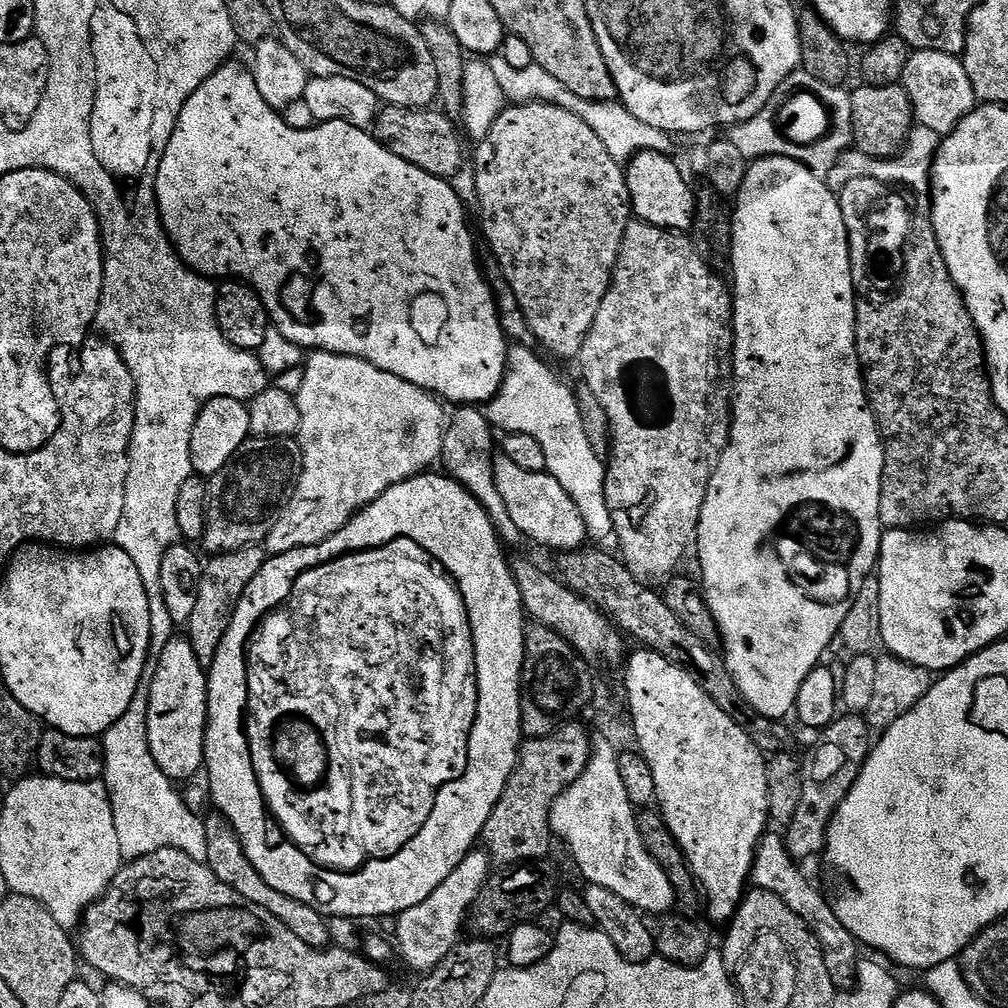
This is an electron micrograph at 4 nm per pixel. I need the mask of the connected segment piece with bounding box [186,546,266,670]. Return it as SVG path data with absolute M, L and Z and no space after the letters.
M253 546L233 552L221 552L213 555L209 559L212 561L204 564L204 577L200 579L198 590L198 606L194 606L194 614L190 614L186 635L194 646L194 654L198 654L198 662L202 662L205 670L211 668L218 658L222 638L226 638L226 630L230 630L230 622L238 610L238 602L242 602L246 594L246 586L250 586L254 574L262 570L265 559L265 549Z

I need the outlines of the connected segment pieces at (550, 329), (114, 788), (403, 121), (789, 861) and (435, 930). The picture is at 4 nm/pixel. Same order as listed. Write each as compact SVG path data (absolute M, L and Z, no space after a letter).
M512 104L505 107L499 118L494 122L494 126L486 134L484 140L479 141L476 147L476 200L480 203L480 216L484 219L484 236L488 239L488 244L492 247L492 252L495 259L498 261L500 269L504 272L504 277L508 279L508 285L514 290L514 294L518 298L518 306L522 306L522 314L526 314L526 322L530 322L530 330L536 336L536 344L539 347L544 347L546 351L553 352L556 356L561 356L562 359L568 360L579 357L582 346L586 342L586 338L590 334L590 330L594 326L594 318L598 318L598 310L602 306L602 302L608 293L608 287L612 285L612 272L616 269L618 262L618 254L620 247L624 241L624 235L628 229L630 221L633 219L632 199L630 198L630 190L628 189L628 178L625 169L618 162L614 162L614 158L610 158L610 150L606 150L606 146L602 146L598 134L594 134L594 130L590 130L590 126L586 126L586 122L582 122L582 118L578 118L578 114L574 114L570 110L566 110L562 106L554 106L553 104Z
M147 687L134 694L129 709L102 736L104 774L102 783L110 794L114 810L114 827L118 830L118 846L122 846L125 861L131 862L163 848L177 848L190 858L207 861L208 842L204 820L192 813L192 808L180 797L177 785L154 762L146 722L150 714Z
M381 107L376 117L374 135L380 144L398 158L426 170L426 174L434 174L438 178L451 181L464 168L464 144L460 141L461 129L453 117L443 111L428 108Z
M772 830L761 840L760 849L756 852L751 883L757 889L782 898L782 902L786 902L788 909L794 914L798 914L798 918L802 918L802 922L806 922L806 926L814 933L820 949L824 952L826 970L830 974L832 983L840 990L851 989L852 985L856 983L856 965L862 959L861 949L858 947L857 940L846 930L846 926L842 926L842 922L838 922L829 897L825 893L823 896L808 881L807 874L800 868L803 867L788 853L785 837L781 833L779 836L775 830Z
M473 850L466 859L426 898L426 902L418 902L418 906L410 906L410 910L400 913L396 924L396 940L398 952L404 955L404 960L419 974L427 974L434 971L441 962L452 955L458 941L461 939L460 931L469 919L472 904L478 898L478 894L488 881L494 864L487 851Z

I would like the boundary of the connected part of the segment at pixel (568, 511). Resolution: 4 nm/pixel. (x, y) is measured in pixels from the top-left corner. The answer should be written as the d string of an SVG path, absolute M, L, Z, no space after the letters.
M503 454L495 457L494 476L496 476L496 492L512 519L512 524L524 536L529 536L536 544L544 548L557 548L557 553L574 552L585 547L588 531L582 522L582 514L578 506L574 506L574 498L562 490L562 486L547 472L531 472L522 470L522 466L512 462Z

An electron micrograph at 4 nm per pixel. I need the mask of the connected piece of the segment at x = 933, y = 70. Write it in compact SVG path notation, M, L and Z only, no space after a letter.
M916 50L909 55L902 86L912 103L915 123L934 130L942 138L956 129L961 118L972 113L978 104L974 86L970 86L970 78L964 69L963 59L934 50Z

